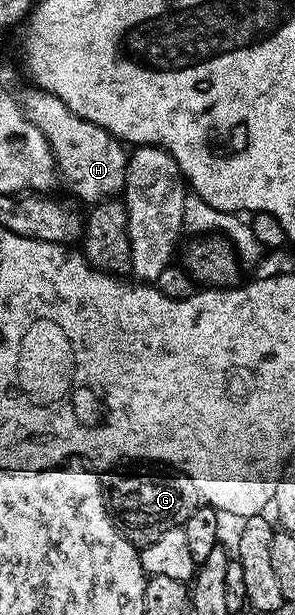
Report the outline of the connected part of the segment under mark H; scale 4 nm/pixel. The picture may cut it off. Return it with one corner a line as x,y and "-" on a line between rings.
28,89
24,96
19,96
18,102
24,108
24,116
39,129
50,145
62,183
81,199
81,204
100,203
103,199
119,196
123,192
129,152
116,136
78,117
78,113
62,105
58,97
39,89

